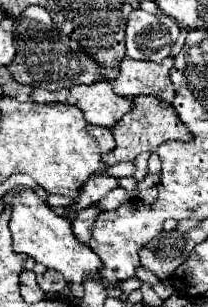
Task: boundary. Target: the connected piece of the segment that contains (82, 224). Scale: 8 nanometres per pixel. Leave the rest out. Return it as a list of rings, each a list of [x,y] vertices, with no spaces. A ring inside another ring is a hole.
[[[89,205],[87,209],[79,211],[77,219],[73,221],[73,233],[75,233],[75,237],[79,237],[81,243],[89,243],[89,237],[91,237],[91,231],[95,227],[95,219],[99,213],[101,211],[97,205]]]

